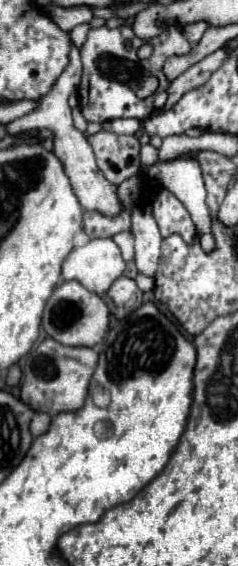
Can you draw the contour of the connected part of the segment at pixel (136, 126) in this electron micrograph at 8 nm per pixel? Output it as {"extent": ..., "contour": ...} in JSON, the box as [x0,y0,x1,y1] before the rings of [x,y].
{"extent":[102,119,141,135],"contour":[[[113,119],[102,123],[102,130],[112,131],[117,135],[135,135],[141,131],[141,121],[139,119]]]}

